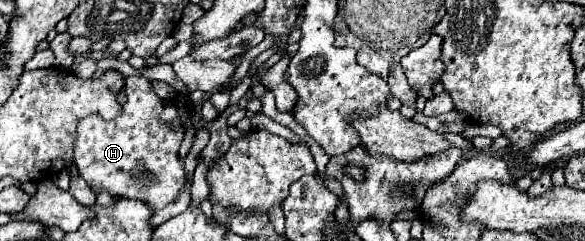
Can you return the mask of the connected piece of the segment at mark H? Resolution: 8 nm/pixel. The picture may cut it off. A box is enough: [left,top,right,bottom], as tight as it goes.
[73,77,185,211]

